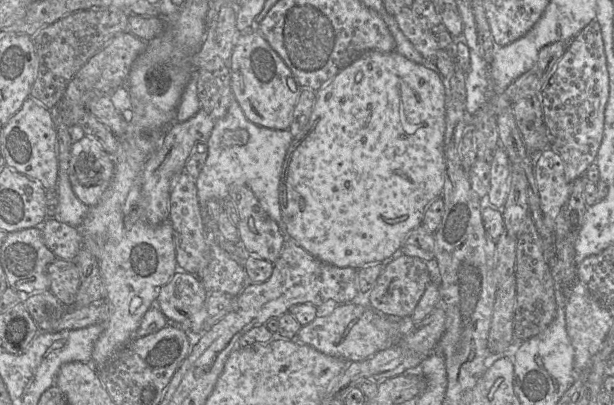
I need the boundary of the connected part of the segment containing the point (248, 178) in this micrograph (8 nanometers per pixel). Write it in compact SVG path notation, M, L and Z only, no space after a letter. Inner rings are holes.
M234 99L230 105L228 112L224 117L218 119L214 128L207 140L208 146L208 155L205 160L205 163L195 180L195 186L197 190L198 201L201 207L201 216L206 227L207 233L214 225L214 222L211 222L207 211L206 211L206 202L211 199L225 200L229 198L229 188L232 184L243 184L251 189L254 195L257 197L260 205L263 210L277 223L280 233L285 238L289 237L286 229L286 225L282 219L280 201L279 201L279 186L282 174L282 168L284 164L285 157L287 155L288 149L293 141L294 136L291 132L287 130L274 130L266 127L262 127L250 122L244 112L242 111L238 102ZM244 129L248 132L249 140L243 146L232 146L232 147L222 147L221 138L226 131Z

